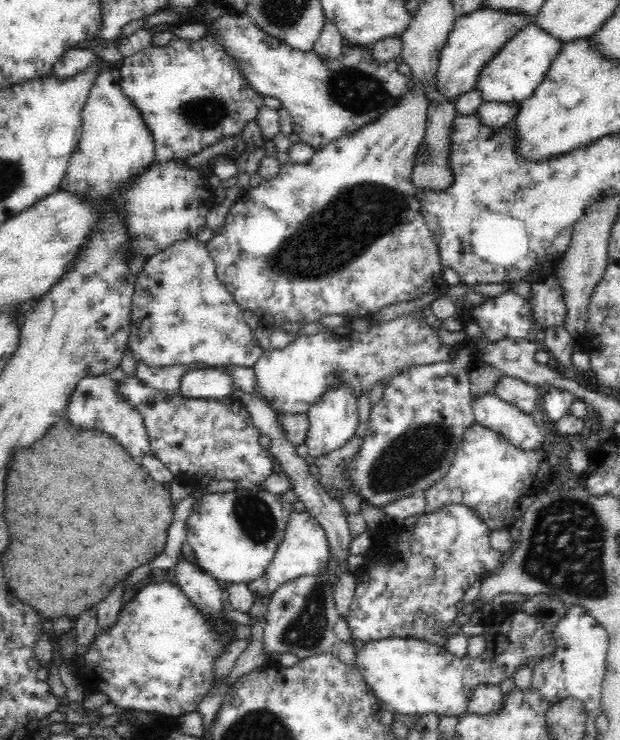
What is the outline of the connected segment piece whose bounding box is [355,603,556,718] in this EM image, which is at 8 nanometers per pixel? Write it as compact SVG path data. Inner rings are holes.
M512 603L504 605L502 612L487 614L482 618L482 638L486 642L486 648L478 656L464 655L457 657L452 653L445 652L442 645L427 640L412 639L406 637L388 638L365 642L362 648L356 651L356 668L362 673L364 682L369 685L373 695L393 713L406 714L406 716L462 716L467 713L475 691L479 687L494 686L499 688L508 678L514 678L514 674L522 668L536 668L542 660L554 656L556 652L555 637L553 630L546 624L538 621L536 616L531 616L523 610L522 604Z

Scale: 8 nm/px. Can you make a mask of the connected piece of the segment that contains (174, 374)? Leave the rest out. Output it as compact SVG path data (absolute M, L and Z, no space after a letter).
M138 364L135 377L153 391L161 392L167 396L181 395L180 382L186 371L194 368L204 368L199 364L192 366L172 366L170 368L148 368Z

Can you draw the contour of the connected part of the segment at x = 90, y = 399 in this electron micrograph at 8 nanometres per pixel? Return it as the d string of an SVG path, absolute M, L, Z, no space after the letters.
M109 373L88 375L78 382L67 404L66 418L78 427L96 429L116 437L134 458L140 456L141 459L150 453L144 415L120 393L118 380L113 380Z

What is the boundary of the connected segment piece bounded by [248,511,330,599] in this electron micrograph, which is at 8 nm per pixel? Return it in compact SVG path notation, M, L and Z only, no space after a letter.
M293 511L289 516L282 544L278 547L278 551L264 576L248 585L250 593L256 599L270 598L284 584L303 578L303 576L324 576L329 573L330 552L327 540L326 531L315 516L312 516L308 511Z

